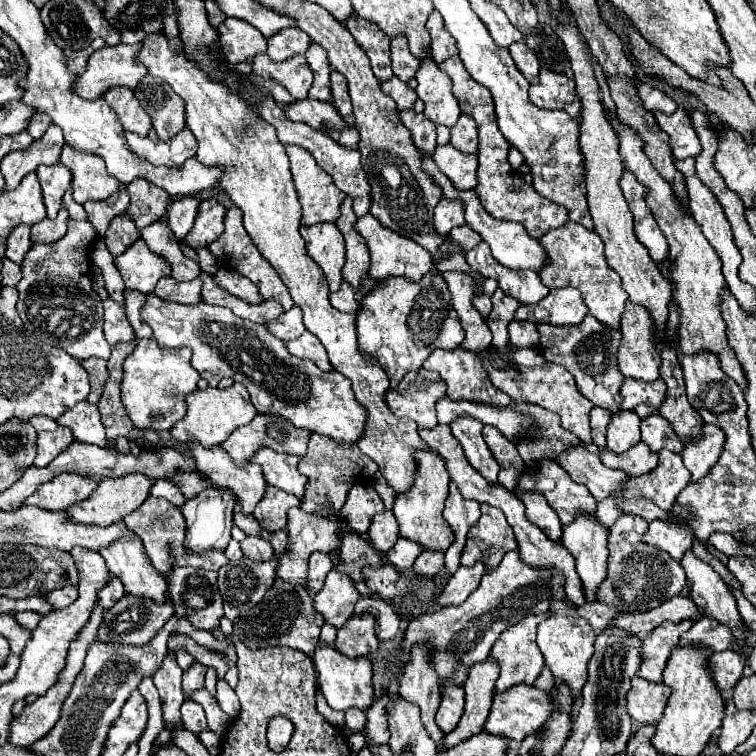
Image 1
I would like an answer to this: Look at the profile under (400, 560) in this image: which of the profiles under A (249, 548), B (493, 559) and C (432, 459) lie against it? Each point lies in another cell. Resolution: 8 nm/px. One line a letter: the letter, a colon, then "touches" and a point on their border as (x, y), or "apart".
A: apart
B: apart
C: touches (413, 542)

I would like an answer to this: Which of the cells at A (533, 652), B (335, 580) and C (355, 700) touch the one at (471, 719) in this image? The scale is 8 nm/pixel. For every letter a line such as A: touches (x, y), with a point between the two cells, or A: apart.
A: touches (498, 672)
B: apart
C: apart

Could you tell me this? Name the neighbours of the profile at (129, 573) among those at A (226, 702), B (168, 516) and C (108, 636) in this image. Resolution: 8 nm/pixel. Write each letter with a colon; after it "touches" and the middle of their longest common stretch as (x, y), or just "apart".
A: apart
B: touches (148, 556)
C: touches (145, 598)

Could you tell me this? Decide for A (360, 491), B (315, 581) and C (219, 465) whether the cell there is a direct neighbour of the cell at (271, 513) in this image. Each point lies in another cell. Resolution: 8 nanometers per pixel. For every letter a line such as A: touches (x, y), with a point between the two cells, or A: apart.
A: apart
B: apart
C: touches (259, 499)

